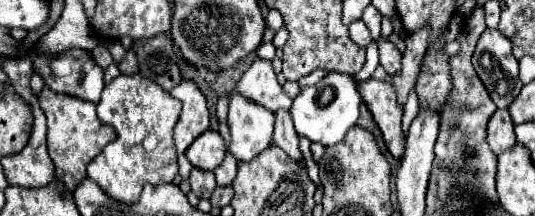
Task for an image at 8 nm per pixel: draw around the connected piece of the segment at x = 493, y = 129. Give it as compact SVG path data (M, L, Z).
M498 109L492 115L492 119L488 123L488 145L496 155L500 155L502 151L508 151L516 145L514 121L510 119L510 113L506 109Z

